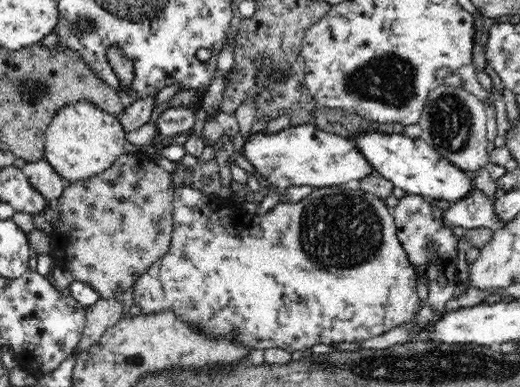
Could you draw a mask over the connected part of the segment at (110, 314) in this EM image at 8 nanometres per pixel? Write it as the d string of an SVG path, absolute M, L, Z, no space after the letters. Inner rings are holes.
M99 299L95 305L86 309L86 323L83 334L79 338L78 344L72 353L73 356L85 353L91 344L95 344L101 339L108 328L116 325L123 315L124 305L117 299Z

